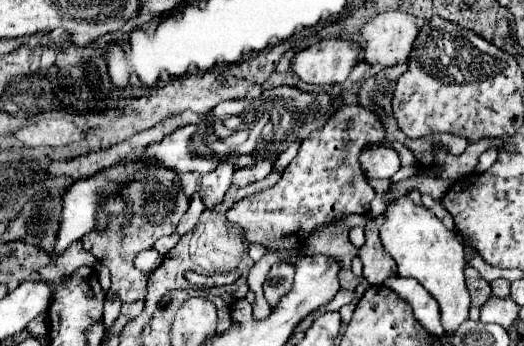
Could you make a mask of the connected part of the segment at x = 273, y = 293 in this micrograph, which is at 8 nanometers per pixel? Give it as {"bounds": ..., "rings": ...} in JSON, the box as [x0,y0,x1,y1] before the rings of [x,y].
{"bounds":[263,262,293,306],"rings":[[[277,262],[267,278],[265,278],[265,284],[263,284],[263,290],[265,290],[265,298],[271,306],[275,306],[275,302],[287,294],[287,290],[291,290],[293,286],[293,264],[289,262]]]}

